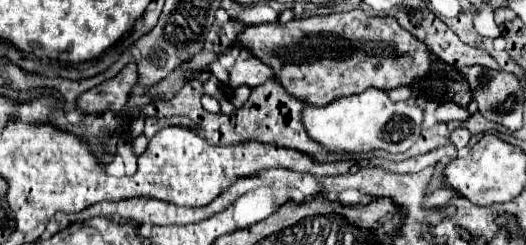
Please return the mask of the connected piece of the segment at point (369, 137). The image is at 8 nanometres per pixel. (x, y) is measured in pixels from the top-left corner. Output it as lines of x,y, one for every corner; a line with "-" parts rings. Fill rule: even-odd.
367,89
357,95
341,97
327,107
305,105
301,111
301,121
309,139
325,147
329,153
367,153
373,149
401,153
407,151
421,133
423,111
407,101
393,103
385,91

